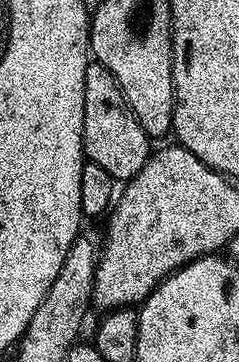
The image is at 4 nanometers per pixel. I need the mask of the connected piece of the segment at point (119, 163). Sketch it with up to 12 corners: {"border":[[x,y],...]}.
{"border":[[115,75],[83,83],[86,158],[117,183],[149,162],[150,137]]}

